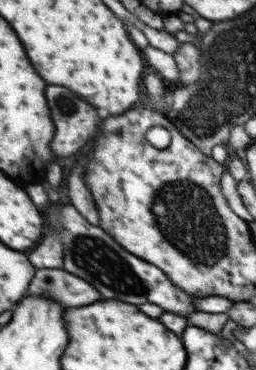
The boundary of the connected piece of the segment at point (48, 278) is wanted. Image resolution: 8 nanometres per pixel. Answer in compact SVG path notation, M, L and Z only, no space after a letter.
M39 270L39 278L32 280L28 288L31 294L59 298L59 302L67 302L67 306L87 306L101 300L101 294L89 282L65 270Z

